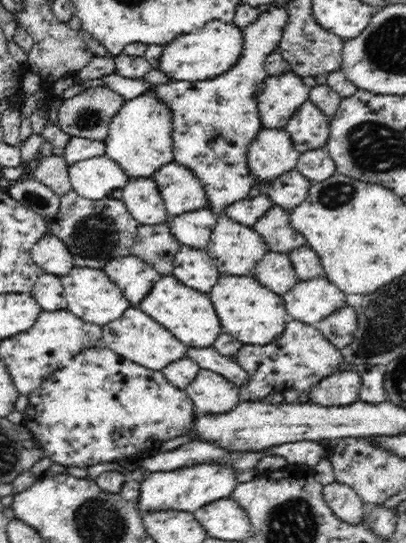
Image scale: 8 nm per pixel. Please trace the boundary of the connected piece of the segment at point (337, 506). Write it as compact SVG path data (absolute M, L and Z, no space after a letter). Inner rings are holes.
M328 483L322 486L322 494L333 513L347 523L358 523L361 517L367 514L364 502L346 483Z

